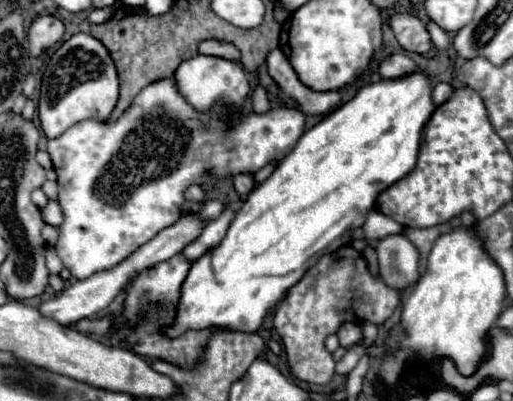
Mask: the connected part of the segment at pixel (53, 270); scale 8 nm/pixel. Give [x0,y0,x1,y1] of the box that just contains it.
[45,246,63,274]

